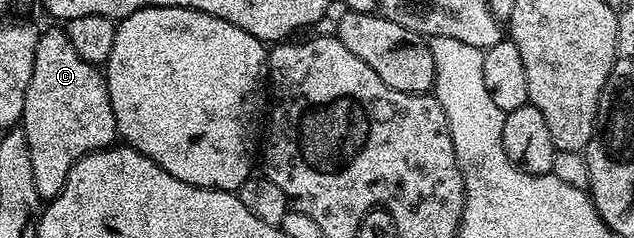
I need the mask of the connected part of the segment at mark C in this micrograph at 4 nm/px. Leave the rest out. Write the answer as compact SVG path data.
M57 29L41 30L39 44L35 48L35 68L31 72L31 84L27 84L27 100L23 104L20 120L31 150L31 173L35 175L35 188L42 200L51 200L59 193L71 168L82 156L104 150L119 138L104 73L79 56L64 29Z

